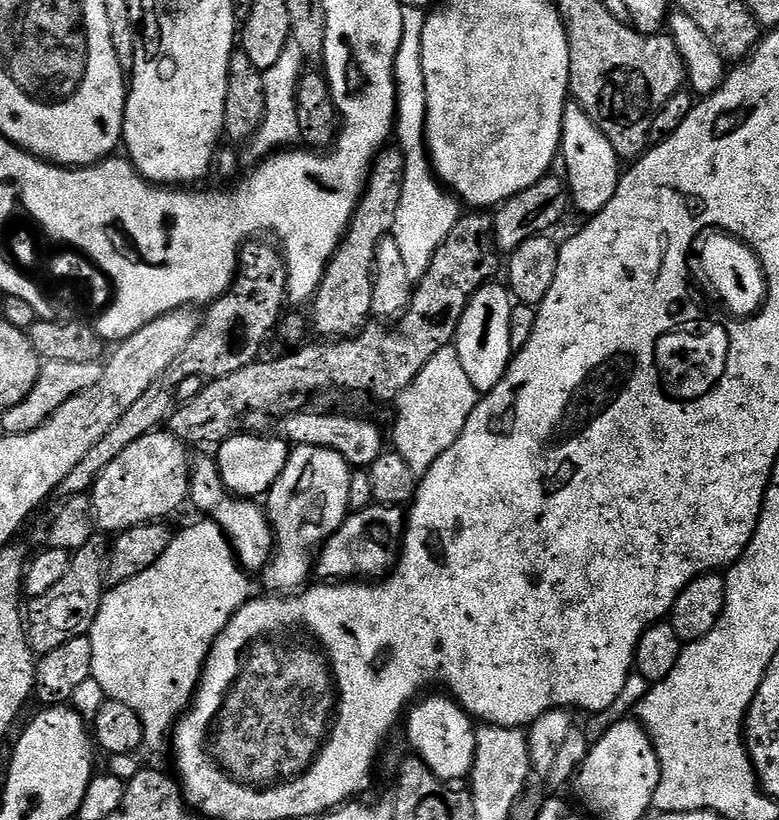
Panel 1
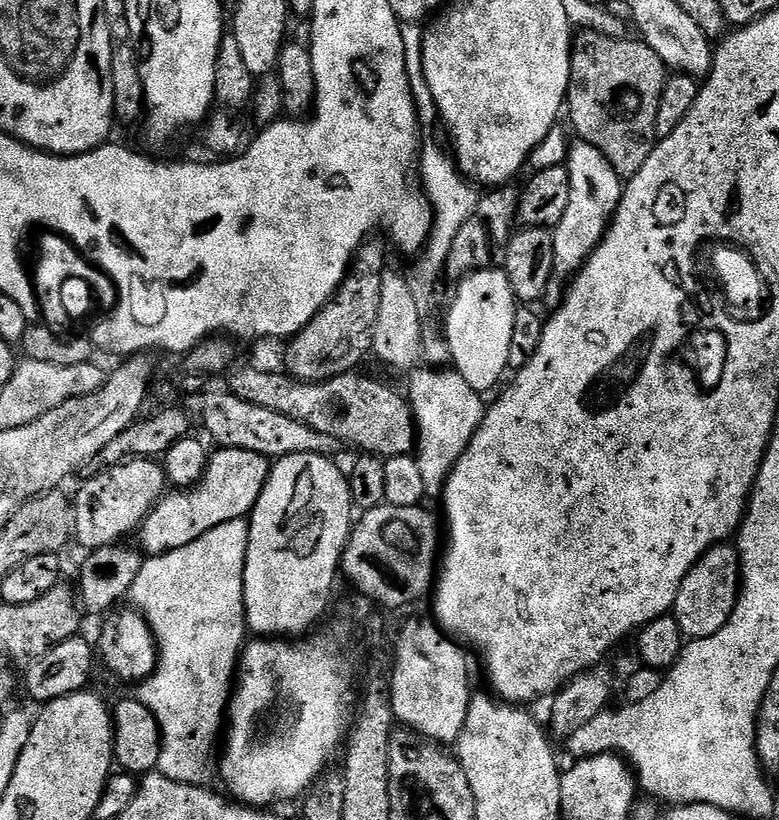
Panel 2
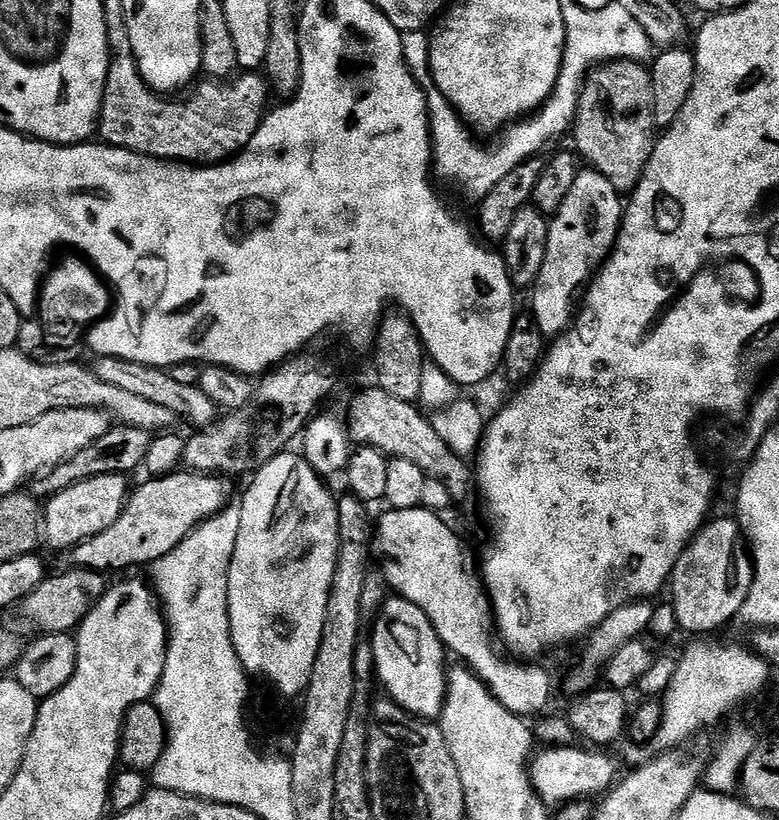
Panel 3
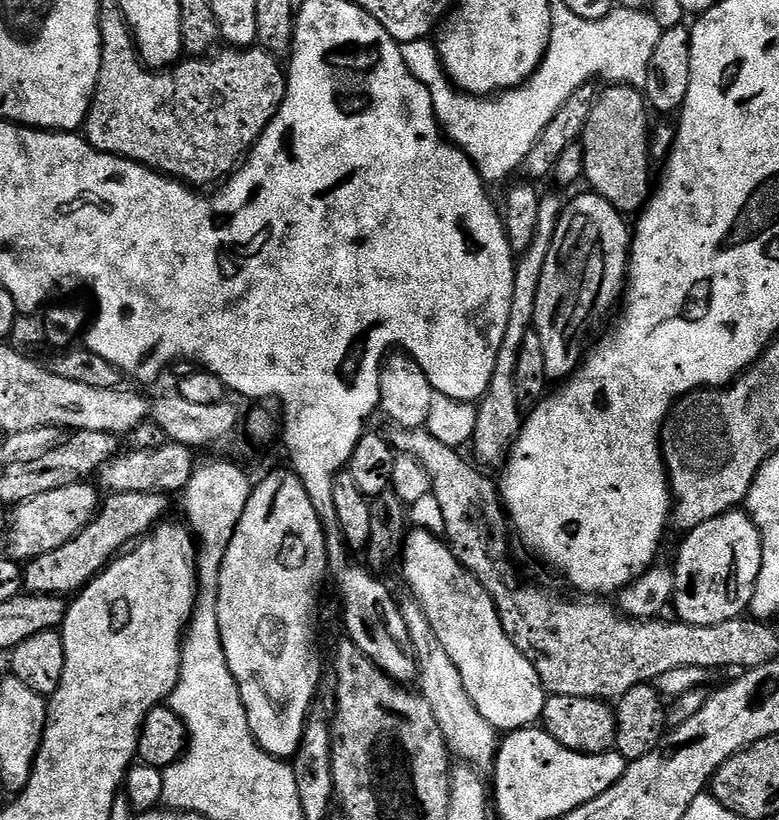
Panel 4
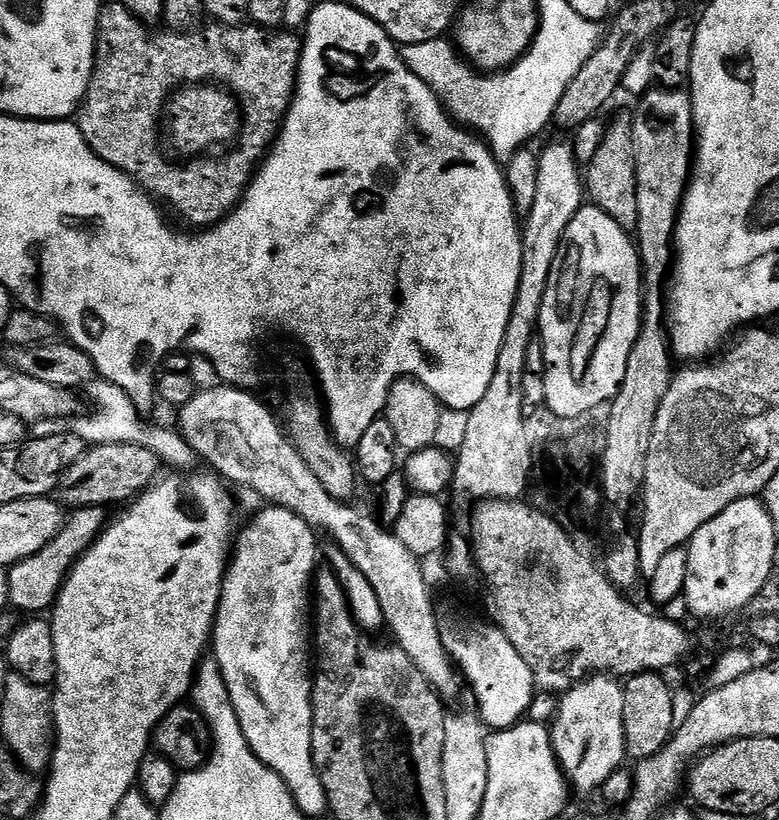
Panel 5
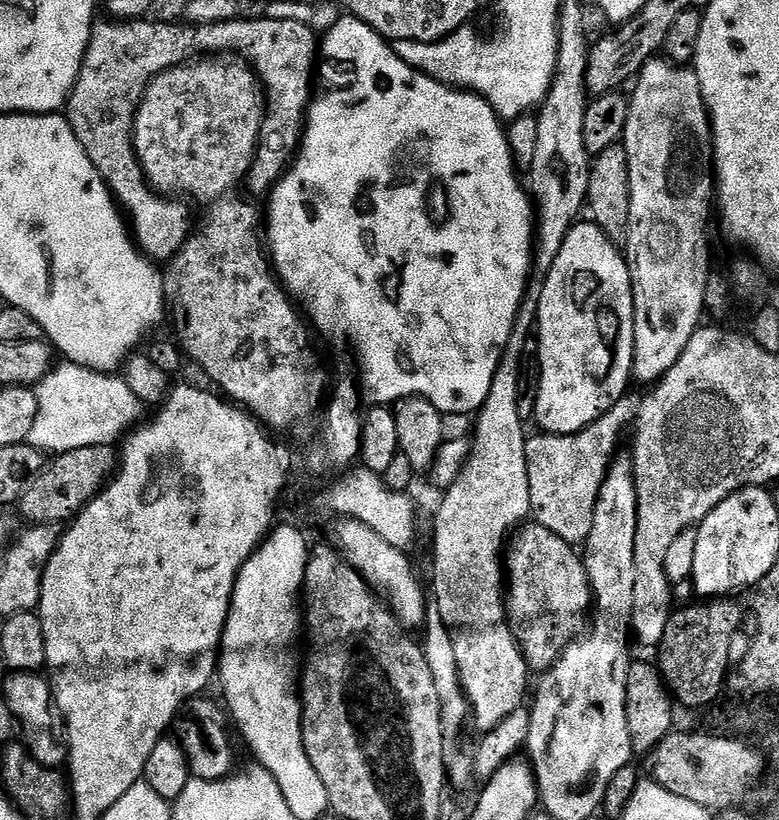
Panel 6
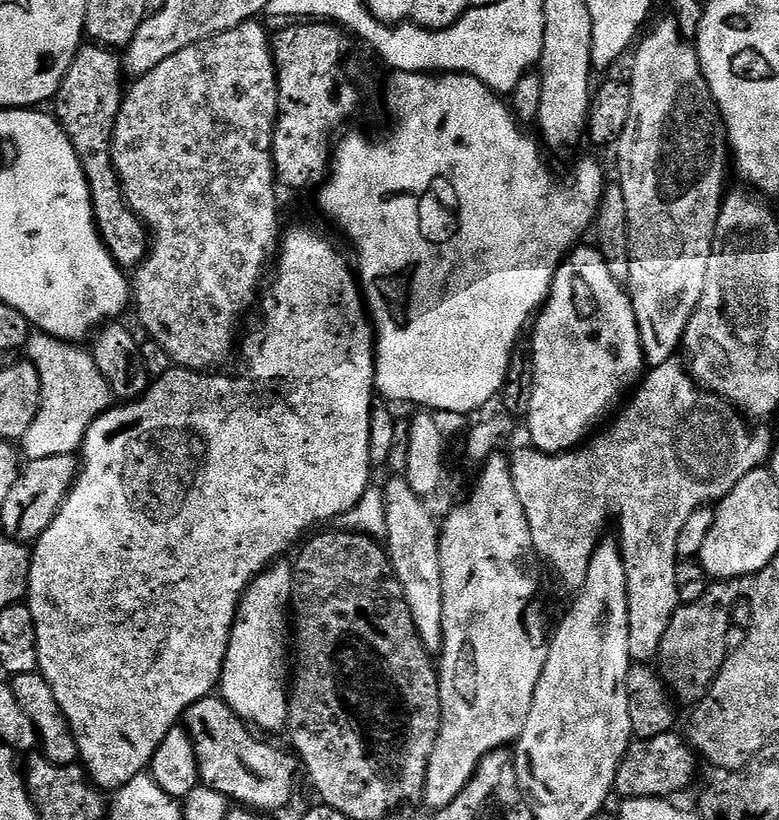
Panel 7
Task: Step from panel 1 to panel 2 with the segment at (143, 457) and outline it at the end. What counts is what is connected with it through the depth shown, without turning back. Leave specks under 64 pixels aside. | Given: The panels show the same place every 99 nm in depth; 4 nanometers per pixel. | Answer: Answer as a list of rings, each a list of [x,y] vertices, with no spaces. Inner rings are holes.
[[[155,459],[127,460],[113,468],[103,469],[87,477],[89,480],[71,497],[72,535],[84,550],[101,548],[123,541],[139,527],[148,511],[166,492],[163,467]]]

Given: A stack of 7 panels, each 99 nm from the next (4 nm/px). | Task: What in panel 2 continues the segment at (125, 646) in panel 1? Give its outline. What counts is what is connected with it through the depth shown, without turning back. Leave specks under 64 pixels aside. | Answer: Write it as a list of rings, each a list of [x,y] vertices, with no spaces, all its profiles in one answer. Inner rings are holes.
[[[235,520],[226,522],[190,542],[190,546],[182,546],[178,550],[170,550],[161,556],[148,556],[144,561],[142,570],[138,578],[134,578],[134,586],[130,593],[130,600],[133,600],[135,609],[147,621],[151,627],[152,636],[156,640],[157,647],[157,665],[156,671],[141,681],[135,688],[135,699],[140,701],[144,707],[154,715],[155,720],[160,727],[160,748],[159,756],[156,762],[155,771],[163,774],[164,777],[173,779],[183,784],[205,783],[204,776],[208,770],[208,762],[212,752],[214,740],[221,735],[222,721],[226,716],[226,709],[230,704],[230,693],[234,688],[234,677],[238,672],[238,661],[242,655],[242,649],[245,647],[246,639],[246,621],[244,618],[244,562],[246,560],[246,546],[248,545],[248,525],[244,520]]]

